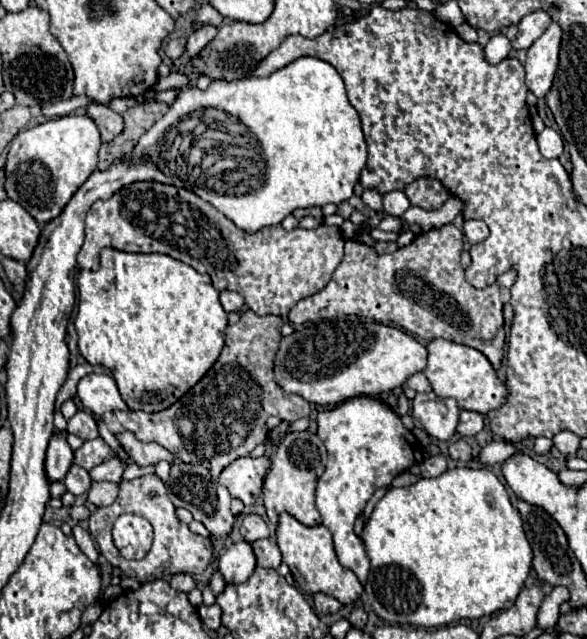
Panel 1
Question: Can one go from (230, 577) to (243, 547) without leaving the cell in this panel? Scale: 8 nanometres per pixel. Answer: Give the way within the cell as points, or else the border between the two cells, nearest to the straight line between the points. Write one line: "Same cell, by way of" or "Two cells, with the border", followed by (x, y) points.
Same cell, by way of (229, 576), (236, 558)

